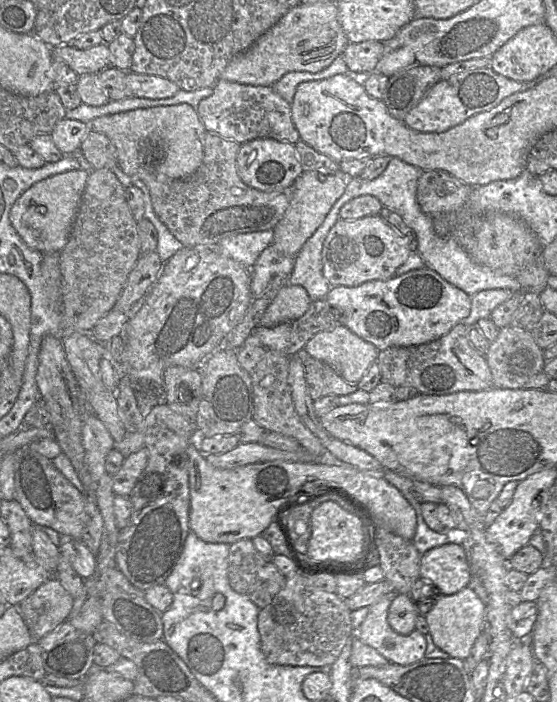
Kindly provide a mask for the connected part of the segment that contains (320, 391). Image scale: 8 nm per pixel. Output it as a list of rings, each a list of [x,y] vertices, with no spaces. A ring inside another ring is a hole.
[[[313,357],[305,360],[304,370],[308,392],[314,401],[328,395],[344,396],[358,389],[357,384],[345,381],[331,366]]]

